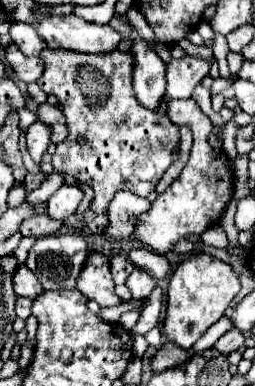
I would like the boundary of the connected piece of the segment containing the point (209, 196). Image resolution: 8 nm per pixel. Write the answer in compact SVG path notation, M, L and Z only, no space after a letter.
M171 100L167 116L171 122L179 126L187 124L193 130L193 148L179 178L173 180L163 194L159 194L147 214L139 216L135 238L157 254L169 254L175 248L175 242L187 240L189 236L201 236L205 230L217 224L227 208L227 202L233 198L235 188L233 164L223 150L209 146L207 136L211 132L211 120L201 112L195 100Z

